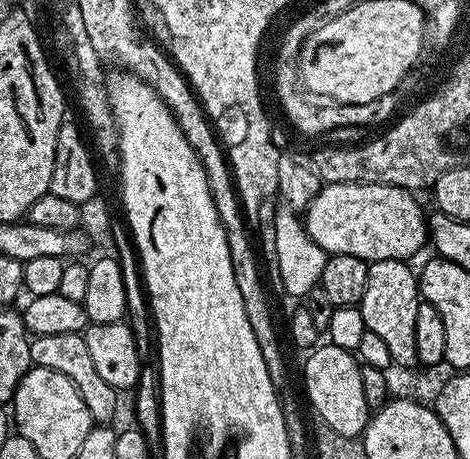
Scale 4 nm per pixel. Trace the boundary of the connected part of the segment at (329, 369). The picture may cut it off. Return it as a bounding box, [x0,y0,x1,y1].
[303,345,369,439]

